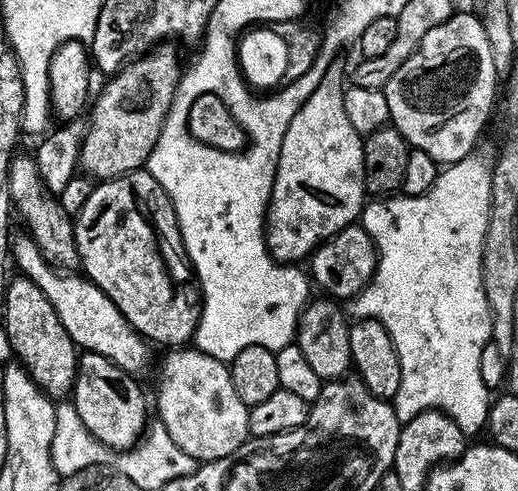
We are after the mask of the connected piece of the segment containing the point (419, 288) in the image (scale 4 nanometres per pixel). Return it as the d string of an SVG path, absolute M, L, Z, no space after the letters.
M474 150L459 162L448 165L444 170L438 171L435 182L423 196L407 196L394 194L384 198L373 198L366 203L361 210L359 223L367 230L377 247L377 269L371 278L369 285L360 294L354 296L351 301L353 316L368 318L383 322L387 334L391 334L391 342L395 342L395 350L399 354L399 366L401 367L401 381L395 398L397 420L401 423L415 418L415 414L426 412L429 408L435 408L439 412L446 412L463 430L466 437L473 438L477 431L484 429L489 422L489 406L491 403L491 390L483 382L483 374L479 374L479 354L483 354L483 346L490 343L492 334L492 315L489 313L487 298L483 294L483 278L481 277L481 259L483 258L483 238L487 234L487 218L489 217L489 203L491 202L491 174L493 173L494 157L488 156L482 150Z

